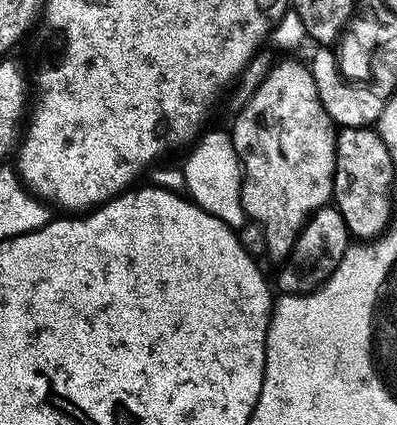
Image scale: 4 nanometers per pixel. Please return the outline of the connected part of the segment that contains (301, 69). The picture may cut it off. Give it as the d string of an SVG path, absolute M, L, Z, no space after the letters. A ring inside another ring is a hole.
M278 61L271 64L265 79L247 105L237 110L232 128L235 151L242 164L242 203L247 218L262 225L266 232L266 252L272 258L284 259L292 251L294 240L310 214L321 209L334 195L336 139L334 120L324 111L312 79L309 64Z

